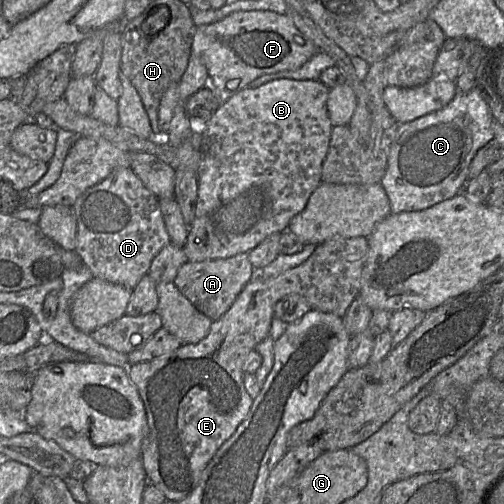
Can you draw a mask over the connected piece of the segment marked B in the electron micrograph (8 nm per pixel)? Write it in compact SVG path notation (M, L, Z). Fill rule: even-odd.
M288 78L272 80L256 88L245 87L228 97L214 111L211 117L202 124L200 127L201 161L197 169L198 198L195 218L189 226L187 242L184 246L188 261L202 262L211 259L229 258L245 252L248 253L272 234L287 230L291 219L305 208L311 194L322 182L322 165L328 150L333 127L327 110L329 90L330 88L320 80L295 80Z

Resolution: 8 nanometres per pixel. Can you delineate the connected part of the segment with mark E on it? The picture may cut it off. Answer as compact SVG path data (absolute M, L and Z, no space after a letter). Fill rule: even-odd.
M338 236L317 245L313 253L302 264L291 268L276 277L264 278L261 276L261 272L257 272L254 268L254 277L244 287L244 289L239 294L233 305L228 309L228 311L226 311L220 318L212 321L210 331L204 339L196 344L182 344L177 350L168 355L164 355L161 358L155 358L146 362L140 362L128 367L127 373L129 379L138 390L141 400L143 401L147 418L148 433L142 444L141 462L148 482L150 484L153 484L157 489L159 489L163 493L167 501L181 501L194 490L194 488L198 485L201 475L208 463L212 460L212 458L219 450L219 448L223 445L223 443L232 436L237 427L249 413L253 404L253 399L247 393L244 386L243 364L246 355L255 350L257 344L259 344L261 341L269 336L271 323L274 317L275 304L284 296L292 293L297 293L305 297L305 299L313 309L322 312L333 313L343 318L349 306L359 294L361 287L361 274L367 258L368 249L368 237L358 236L346 238Z

